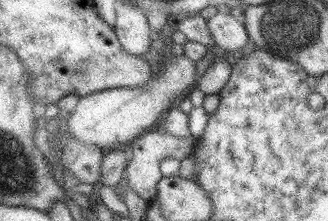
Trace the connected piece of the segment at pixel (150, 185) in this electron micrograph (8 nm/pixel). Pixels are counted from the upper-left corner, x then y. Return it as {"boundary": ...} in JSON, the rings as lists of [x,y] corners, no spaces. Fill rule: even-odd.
{"boundary":[[[154,128],[144,132],[141,136],[134,138],[126,147],[129,153],[129,161],[127,162],[125,173],[127,177],[127,185],[134,190],[140,198],[146,202],[153,202],[156,197],[156,182],[162,178],[162,174],[158,169],[160,160],[164,158],[175,158],[181,161],[186,155],[191,154],[198,140],[189,137],[186,139],[178,139],[171,136],[168,132]]]}

